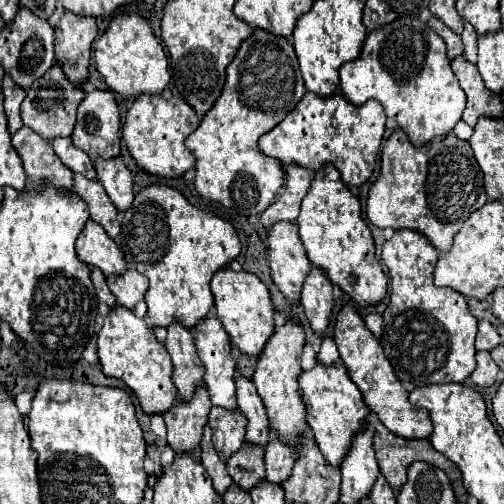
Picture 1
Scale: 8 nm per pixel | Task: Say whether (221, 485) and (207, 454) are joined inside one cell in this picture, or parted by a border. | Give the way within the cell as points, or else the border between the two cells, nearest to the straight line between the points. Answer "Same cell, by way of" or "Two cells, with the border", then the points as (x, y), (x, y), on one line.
Same cell, by way of (211, 470)

